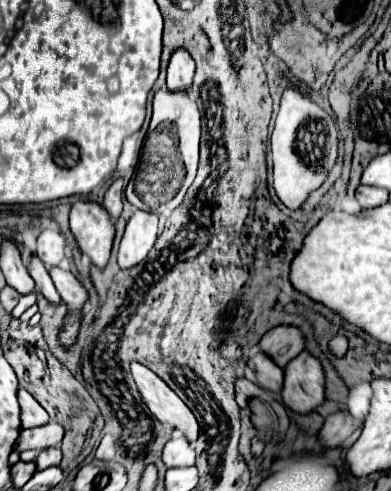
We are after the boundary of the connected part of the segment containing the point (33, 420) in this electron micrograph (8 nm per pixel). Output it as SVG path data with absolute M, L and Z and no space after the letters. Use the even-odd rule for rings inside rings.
M18 389L18 401L22 407L22 427L40 427L46 425L50 421L48 413L42 409L42 405L26 391L26 389Z

